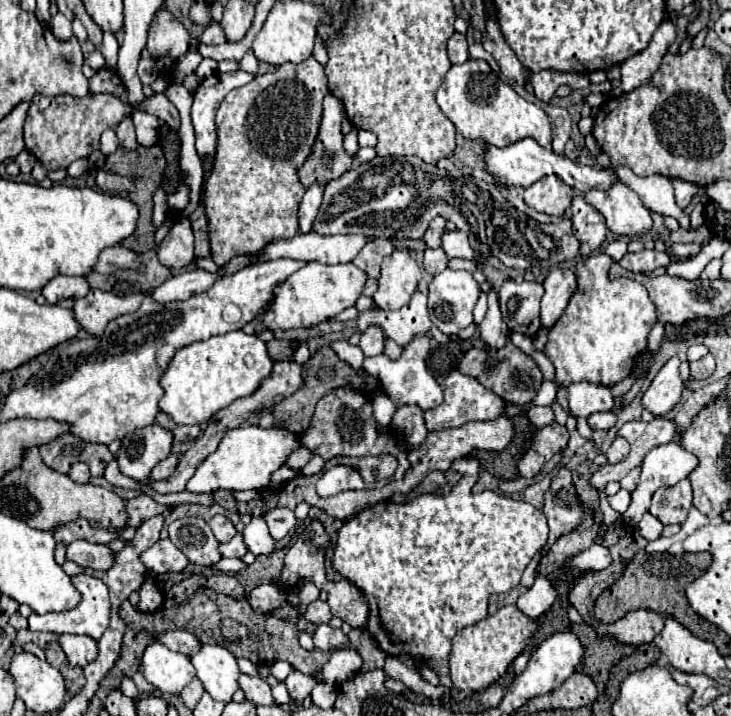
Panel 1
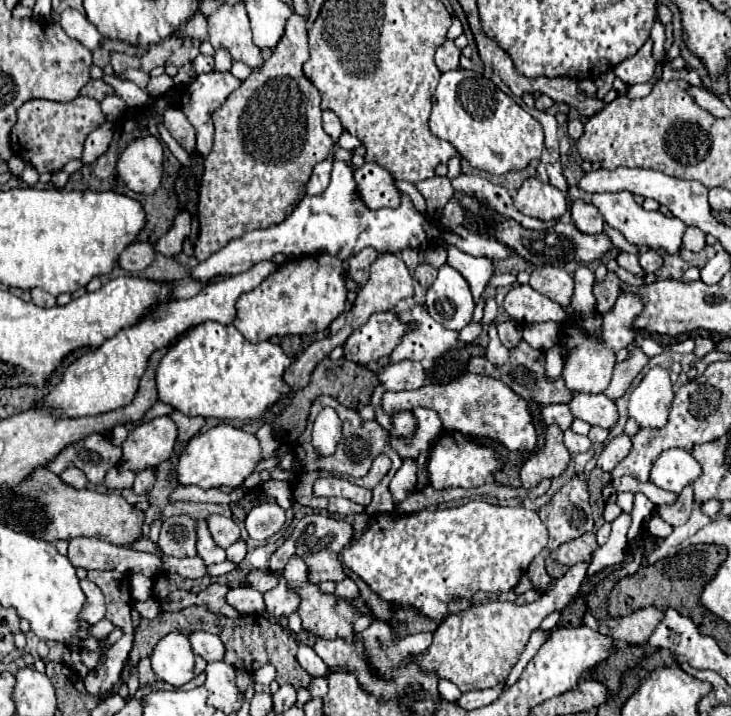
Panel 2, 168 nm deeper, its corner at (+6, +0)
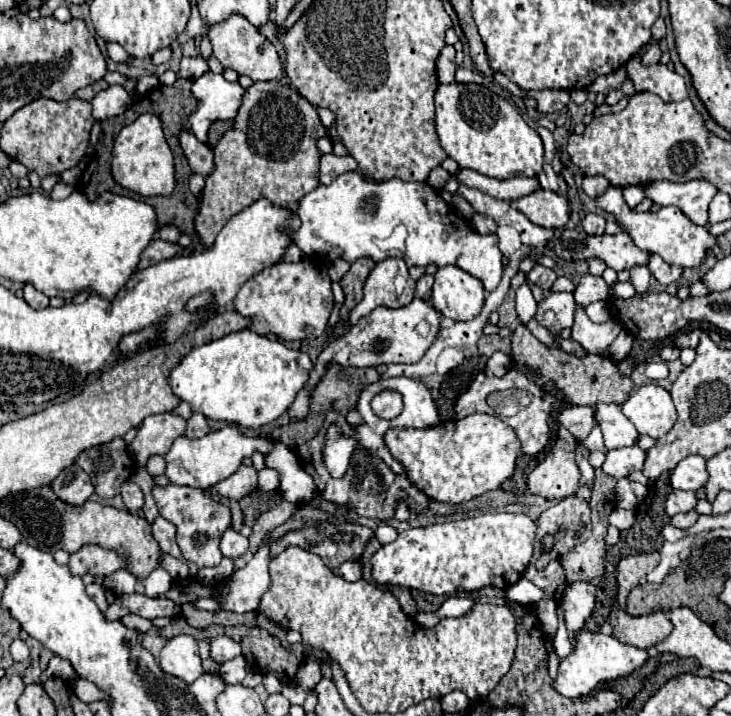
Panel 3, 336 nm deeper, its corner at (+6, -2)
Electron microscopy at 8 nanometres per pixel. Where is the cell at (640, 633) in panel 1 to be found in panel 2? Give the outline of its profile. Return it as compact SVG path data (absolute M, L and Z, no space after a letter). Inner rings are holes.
M645 607L631 613L631 617L619 617L619 619L611 619L607 613L603 613L603 623L599 621L599 631L615 641L625 641L629 645L643 645L649 641L661 619L663 613L655 607Z

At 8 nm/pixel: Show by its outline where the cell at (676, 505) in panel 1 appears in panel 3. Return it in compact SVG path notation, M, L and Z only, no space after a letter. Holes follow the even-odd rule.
M691 509L687 513L677 513L677 515L671 517L671 525L679 527L679 529L689 529L691 525L695 525L697 517L699 517L699 513L695 509Z

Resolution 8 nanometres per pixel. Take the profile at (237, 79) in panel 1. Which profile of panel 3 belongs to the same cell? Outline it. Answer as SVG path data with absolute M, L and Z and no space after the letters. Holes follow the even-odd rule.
M213 71L195 79L191 91L197 99L197 109L189 115L189 125L193 135L207 145L207 131L211 123L219 119L233 119L245 91L239 83L231 83Z

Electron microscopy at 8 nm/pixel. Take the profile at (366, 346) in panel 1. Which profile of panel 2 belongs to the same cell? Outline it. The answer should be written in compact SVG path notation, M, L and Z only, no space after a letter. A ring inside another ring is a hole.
M395 311L373 313L369 321L345 341L345 359L367 365L381 357L389 357L397 347L397 341L405 335L405 329L409 329L409 325L399 321Z

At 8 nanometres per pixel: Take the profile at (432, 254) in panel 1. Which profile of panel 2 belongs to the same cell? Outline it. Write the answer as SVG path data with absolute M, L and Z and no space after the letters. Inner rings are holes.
M421 263L417 269L415 269L415 279L423 285L423 287L429 287L433 281L435 281L435 277L437 277L437 269L435 267L431 267L431 265L427 265L427 263Z

